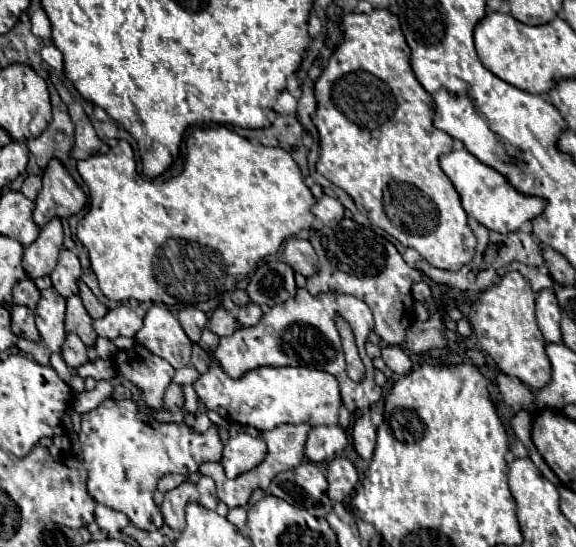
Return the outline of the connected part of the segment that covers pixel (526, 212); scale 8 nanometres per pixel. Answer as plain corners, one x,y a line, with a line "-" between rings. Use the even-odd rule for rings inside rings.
454,149
446,155
442,155
440,167
450,177
456,191
460,193
464,211
470,217
474,217
476,221
480,221
484,227
488,227
490,231
512,233
512,231
520,229
520,225
524,221
538,217
546,207
544,199
520,193
506,181
506,177
502,173
484,165
480,159
476,159
472,153
468,153
468,149

